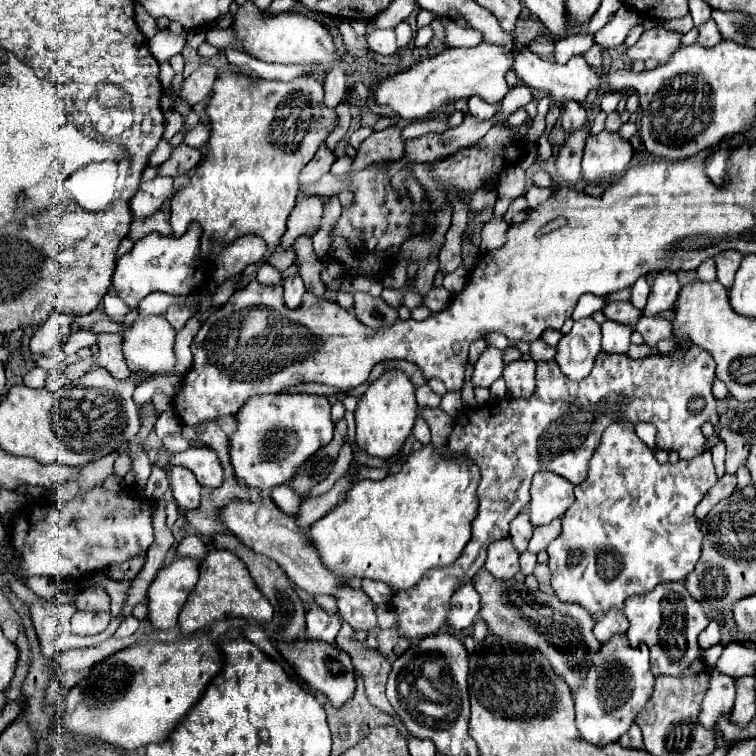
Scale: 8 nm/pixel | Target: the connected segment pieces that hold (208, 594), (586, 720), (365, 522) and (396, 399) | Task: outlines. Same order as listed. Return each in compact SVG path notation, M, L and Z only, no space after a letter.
M228 550L208 552L200 560L200 578L194 590L190 592L188 602L178 616L178 628L184 636L194 634L196 630L208 628L212 622L222 618L244 618L254 622L266 622L272 618L270 602L258 592L246 564Z
M614 636L602 644L600 658L588 672L586 684L574 694L576 728L584 740L592 744L608 744L618 740L632 726L638 710L644 708L652 694L654 674L648 664L648 648L630 648L626 636Z
M428 444L412 452L398 474L388 474L378 482L358 480L340 504L310 526L310 542L322 564L336 574L342 586L348 584L350 578L368 578L382 580L392 590L412 588L428 570L450 566L470 542L470 522L478 510L476 486L478 466L472 460L462 456L448 458L444 450L436 450Z
M390 370L382 374L382 378L372 382L368 390L358 398L358 408L354 412L358 446L376 458L394 456L414 428L416 410L418 406L414 398L414 386L406 378L406 374L400 370Z

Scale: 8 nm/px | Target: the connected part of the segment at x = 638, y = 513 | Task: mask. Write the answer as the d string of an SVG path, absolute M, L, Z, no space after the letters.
M614 422L606 428L606 432L602 434L602 440L590 460L590 472L588 472L588 478L578 484L574 488L576 492L576 502L570 506L570 510L566 512L564 516L564 522L562 522L562 534L546 548L546 552L550 554L550 560L548 560L548 566L550 566L550 572L552 572L552 590L554 594L562 600L562 602L574 602L574 604L580 604L582 608L586 608L592 616L598 616L602 612L608 612L610 608L618 608L622 610L624 608L624 600L634 596L634 594L644 594L648 590L654 588L654 584L660 584L660 582L676 582L676 580L684 580L696 566L698 558L700 558L700 544L702 544L702 532L698 528L698 520L694 516L694 508L696 504L702 500L702 496L716 484L716 474L714 474L714 466L712 466L712 454L710 450L702 452L702 456L694 456L694 460L678 460L676 464L658 464L656 458L654 458L654 452L636 436L632 424L626 424L626 422Z

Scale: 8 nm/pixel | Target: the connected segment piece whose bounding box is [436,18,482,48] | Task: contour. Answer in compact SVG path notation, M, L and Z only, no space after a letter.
M436 18L444 28L444 40L448 48L474 48L480 44L480 36L470 30L462 30L458 24L452 24L450 20Z

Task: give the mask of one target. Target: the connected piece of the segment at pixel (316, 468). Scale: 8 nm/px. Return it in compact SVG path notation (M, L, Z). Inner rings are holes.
M340 420L340 422L336 424L332 442L328 442L328 444L322 446L314 456L310 456L310 458L298 468L298 472L294 474L290 486L292 486L292 490L294 490L296 494L304 494L304 490L308 490L308 488L312 488L314 484L322 482L322 480L330 474L330 470L332 470L332 466L334 466L334 460L338 458L338 452L340 452L342 446L344 446L344 438L346 438L346 422Z

